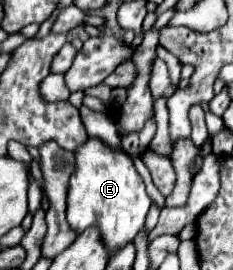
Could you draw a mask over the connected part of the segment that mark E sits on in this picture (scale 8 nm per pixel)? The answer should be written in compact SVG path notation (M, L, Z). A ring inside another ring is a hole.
M89 136L75 148L73 154L75 172L71 174L67 188L67 222L77 234L97 224L107 250L113 254L127 242L133 242L145 224L145 216L151 206L151 198L145 192L145 182L139 176L133 158L123 148L113 148L99 138Z

